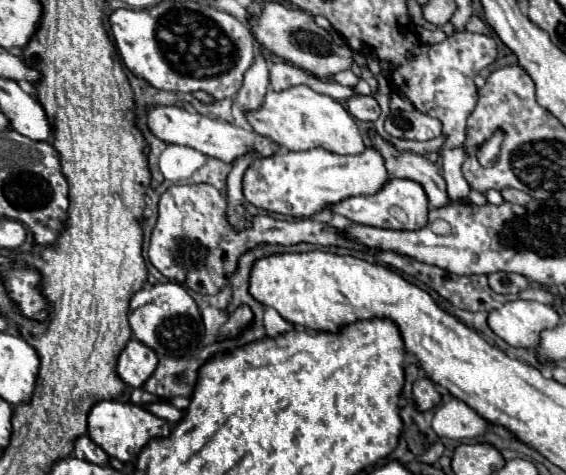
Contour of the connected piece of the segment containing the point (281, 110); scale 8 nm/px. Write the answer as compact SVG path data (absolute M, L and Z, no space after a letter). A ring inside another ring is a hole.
M305 84L291 86L283 92L269 90L265 94L265 102L261 108L245 114L251 128L277 142L285 150L311 150L325 148L335 154L361 154L365 150L363 136L353 116L345 110L345 106L331 96L319 94Z

